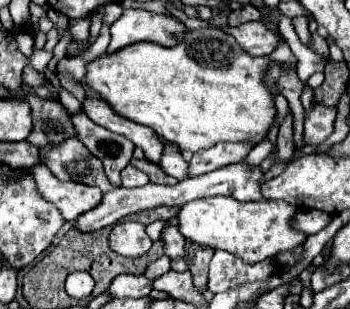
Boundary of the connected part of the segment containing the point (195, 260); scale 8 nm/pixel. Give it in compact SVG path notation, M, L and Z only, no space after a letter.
M197 248L195 256L189 262L189 270L193 274L193 282L199 290L207 288L207 270L209 270L209 262L211 262L213 250L211 248Z

